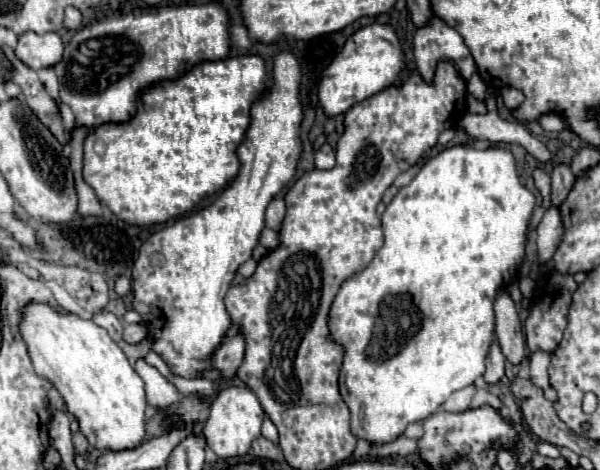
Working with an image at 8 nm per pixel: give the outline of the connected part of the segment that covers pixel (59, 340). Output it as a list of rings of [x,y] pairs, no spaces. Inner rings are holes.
[[[28,302],[20,310],[20,334],[28,346],[30,360],[40,378],[46,378],[62,396],[68,412],[76,416],[80,422],[80,432],[88,438],[88,442],[100,450],[126,450],[134,448],[142,442],[144,430],[144,410],[146,410],[146,394],[142,386],[142,378],[128,364],[124,352],[118,344],[108,336],[104,328],[86,320],[72,312],[58,312],[58,308],[40,302]]]

